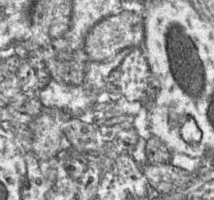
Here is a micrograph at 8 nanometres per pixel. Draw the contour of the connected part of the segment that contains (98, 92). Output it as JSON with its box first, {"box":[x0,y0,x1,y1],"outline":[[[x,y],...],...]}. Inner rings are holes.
{"box":[37,48,132,118],"outline":[[[125,48],[105,62],[88,60],[84,81],[80,86],[63,84],[51,78],[48,85],[37,93],[43,108],[58,109],[68,117],[79,118],[104,98],[109,75],[131,51],[132,48]]]}

